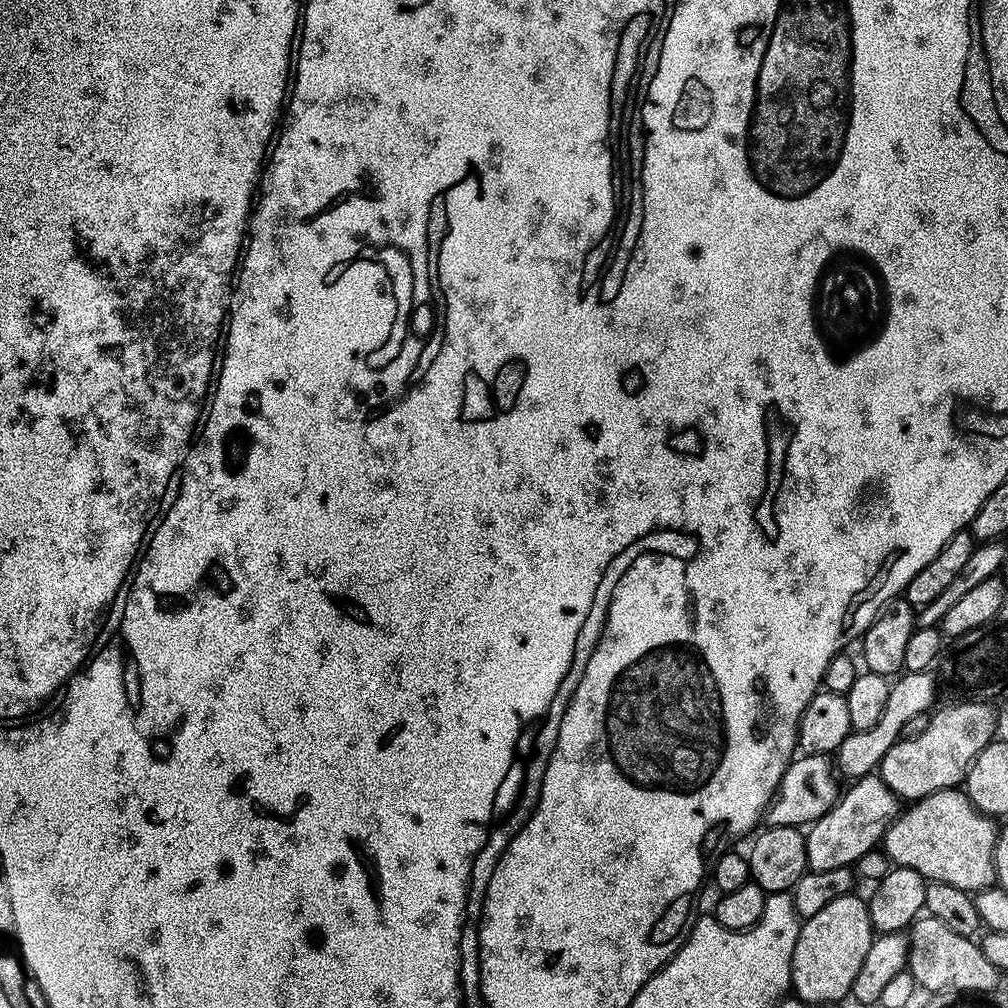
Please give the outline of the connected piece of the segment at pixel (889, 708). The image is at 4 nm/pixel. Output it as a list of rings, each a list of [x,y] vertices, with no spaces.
[[[931,671],[904,672],[892,684],[890,698],[886,698],[886,710],[882,710],[882,718],[878,718],[878,722],[870,726],[870,730],[852,731],[846,742],[842,742],[842,746],[834,753],[834,764],[841,777],[859,778],[879,769],[880,760],[886,754],[886,750],[890,750],[890,746],[894,746],[904,736],[906,722],[910,722],[910,718],[925,715],[937,703],[936,680],[932,675]]]

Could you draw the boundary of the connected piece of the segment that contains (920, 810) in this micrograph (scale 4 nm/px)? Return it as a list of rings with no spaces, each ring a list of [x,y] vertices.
[[[959,787],[943,788],[934,794],[924,796],[921,800],[909,803],[907,807],[901,811],[897,816],[896,821],[888,828],[888,833],[884,835],[882,841],[882,851],[888,855],[888,859],[892,861],[893,865],[902,868],[913,868],[918,870],[918,874],[922,874],[925,881],[931,882],[937,880],[938,882],[950,882],[950,886],[958,886],[962,890],[970,893],[977,893],[981,888],[987,888],[996,880],[996,838],[998,835],[998,824],[993,817],[985,816],[983,812],[972,805],[972,799],[968,797],[967,791],[961,790]]]

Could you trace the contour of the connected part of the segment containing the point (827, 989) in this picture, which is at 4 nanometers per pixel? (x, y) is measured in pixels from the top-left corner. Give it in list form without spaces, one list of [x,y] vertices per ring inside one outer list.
[[[856,894],[834,898],[830,906],[807,917],[800,925],[792,959],[791,991],[808,1006],[838,1003],[851,993],[854,978],[858,978],[858,970],[862,970],[866,950],[870,950],[873,939],[867,903]]]

